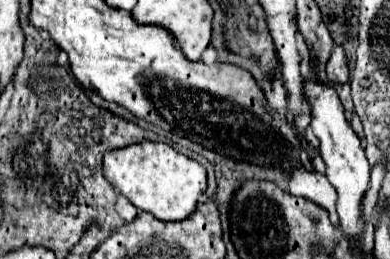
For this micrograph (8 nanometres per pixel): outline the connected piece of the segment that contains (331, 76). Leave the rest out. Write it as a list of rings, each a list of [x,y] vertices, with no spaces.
[[[335,45],[331,57],[327,61],[327,81],[329,83],[347,83],[349,81],[349,67],[345,59],[345,49]]]

